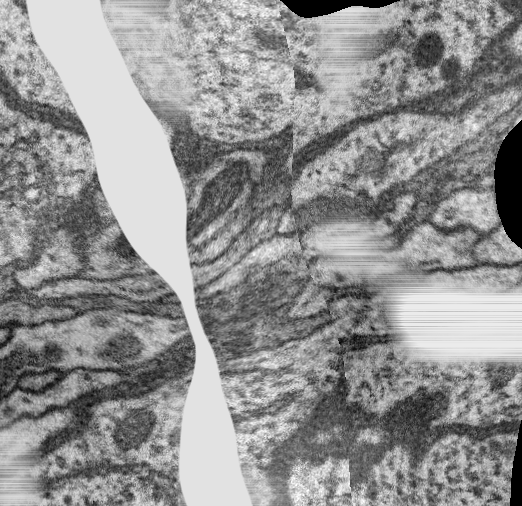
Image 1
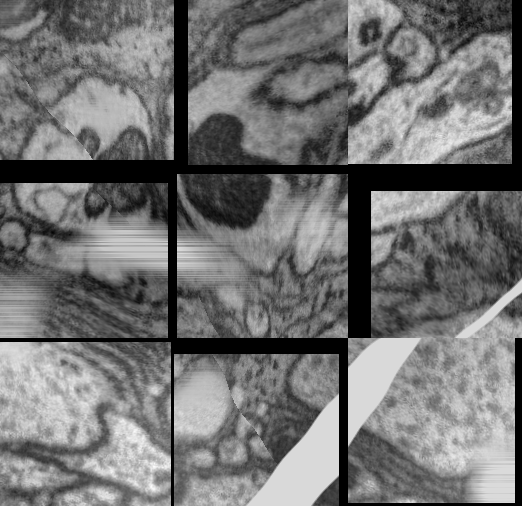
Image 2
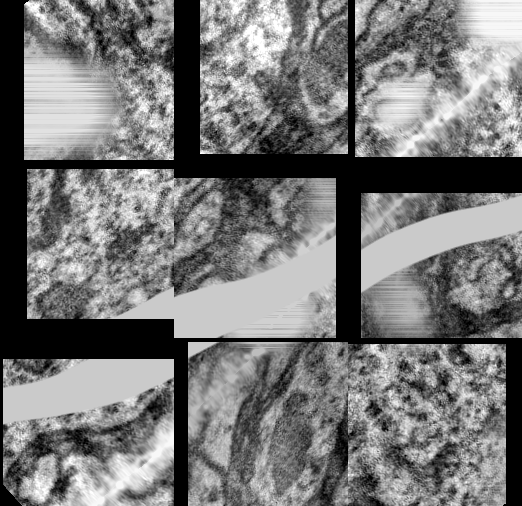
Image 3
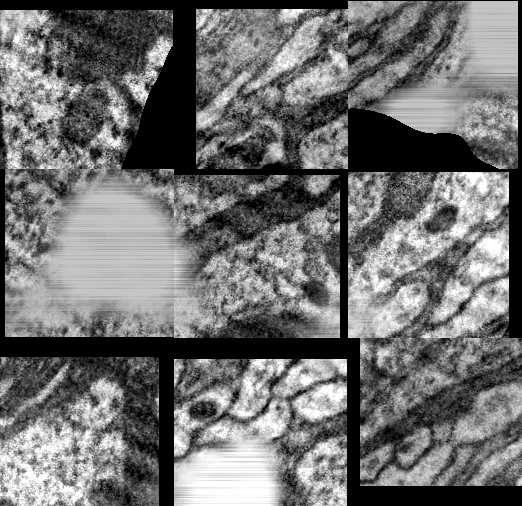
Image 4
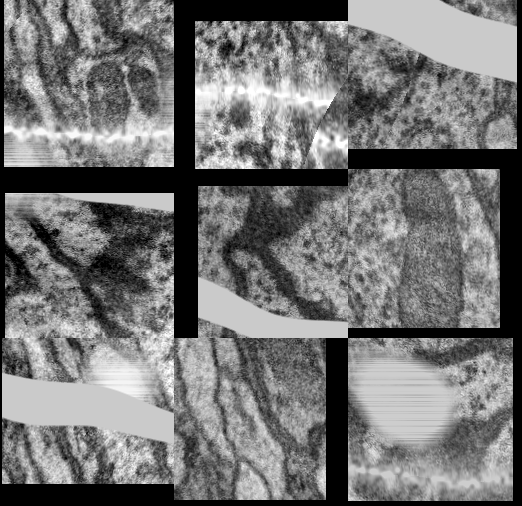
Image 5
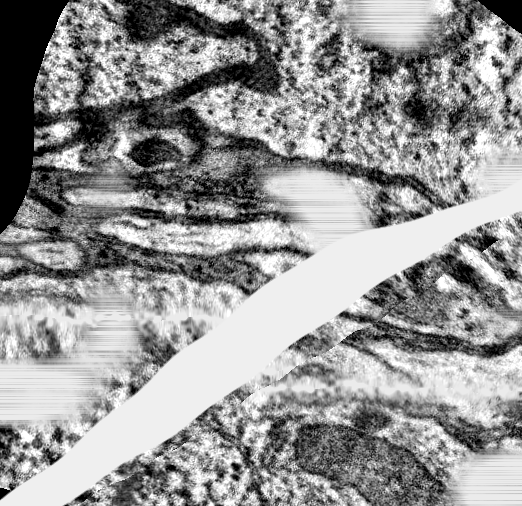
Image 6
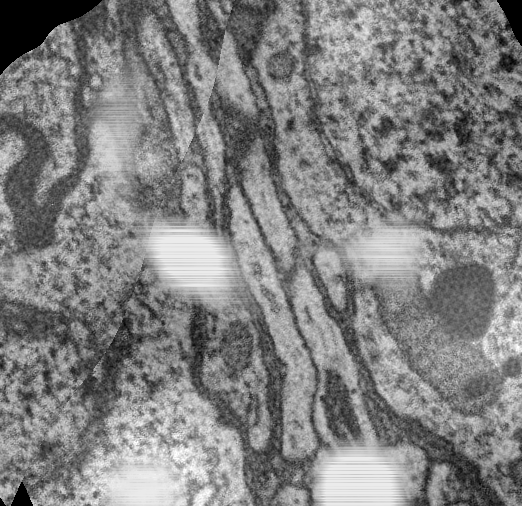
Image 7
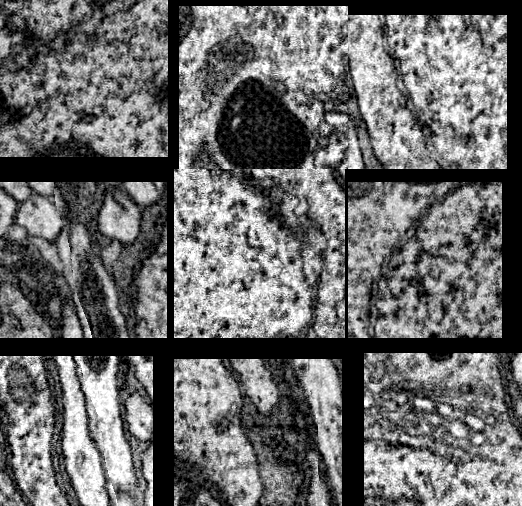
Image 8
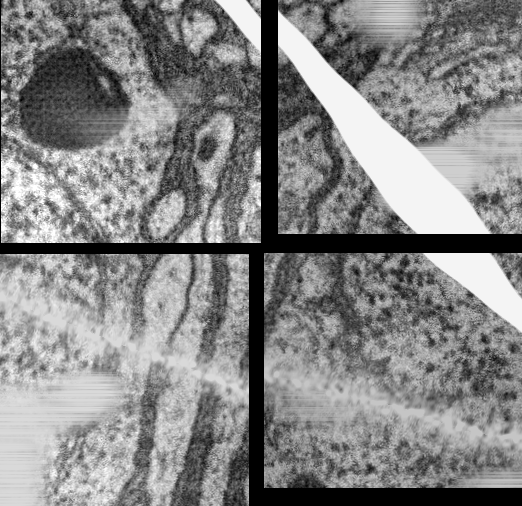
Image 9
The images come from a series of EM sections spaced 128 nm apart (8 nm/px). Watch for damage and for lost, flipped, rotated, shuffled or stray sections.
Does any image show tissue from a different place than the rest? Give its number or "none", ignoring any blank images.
2

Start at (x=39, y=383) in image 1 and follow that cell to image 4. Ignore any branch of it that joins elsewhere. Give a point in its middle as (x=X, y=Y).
(x=412, y=446)

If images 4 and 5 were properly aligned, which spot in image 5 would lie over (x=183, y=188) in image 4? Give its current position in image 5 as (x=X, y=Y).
(x=289, y=345)

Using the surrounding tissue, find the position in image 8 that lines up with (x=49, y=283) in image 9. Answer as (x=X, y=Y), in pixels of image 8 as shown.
(x=425, y=308)

